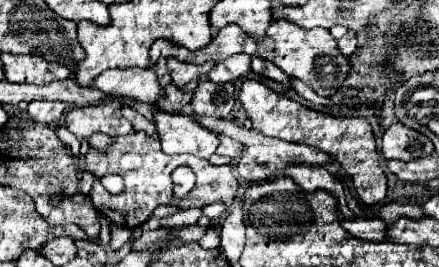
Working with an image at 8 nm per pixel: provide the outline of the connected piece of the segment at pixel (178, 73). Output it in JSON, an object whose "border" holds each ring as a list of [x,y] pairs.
{"border":[[[168,58],[168,70],[170,70],[170,76],[172,76],[172,82],[174,82],[178,88],[184,88],[192,78],[204,78],[204,76],[210,72],[212,66],[214,66],[214,62],[196,66],[196,64],[178,62],[176,58]]]}

